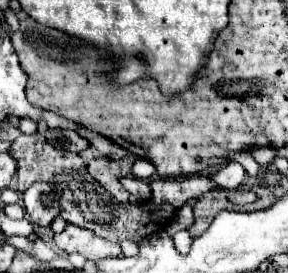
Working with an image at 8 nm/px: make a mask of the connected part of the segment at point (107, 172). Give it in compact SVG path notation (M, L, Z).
M126 156L122 160L110 160L110 158L94 158L86 168L90 172L90 176L112 194L114 200L120 202L120 206L128 204L128 192L124 190L124 186L118 182L120 176L126 176L132 166L134 166L136 158L134 156Z

